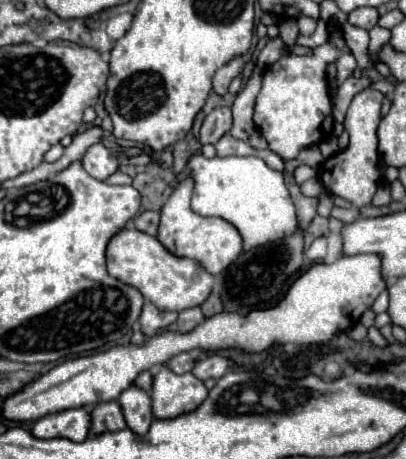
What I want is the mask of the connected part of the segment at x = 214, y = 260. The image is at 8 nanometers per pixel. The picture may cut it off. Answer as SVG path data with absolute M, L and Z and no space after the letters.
M188 174L170 194L166 204L160 210L160 226L158 226L158 240L164 248L168 248L174 256L190 258L198 262L206 272L220 274L226 270L242 252L242 238L238 230L222 220L222 218L204 218L190 208L190 196L194 188L194 178Z

